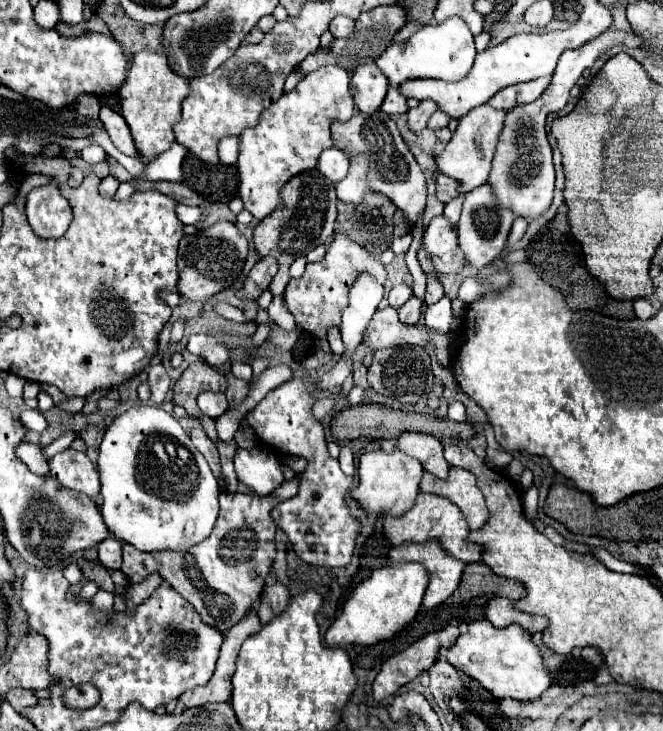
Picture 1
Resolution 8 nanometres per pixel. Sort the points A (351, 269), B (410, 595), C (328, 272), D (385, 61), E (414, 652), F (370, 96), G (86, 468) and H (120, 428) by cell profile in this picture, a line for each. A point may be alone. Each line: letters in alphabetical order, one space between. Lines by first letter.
A C
B
D
E
F
G
H

